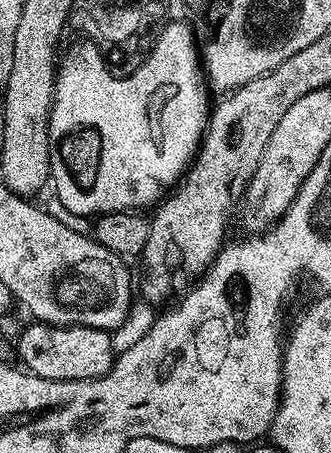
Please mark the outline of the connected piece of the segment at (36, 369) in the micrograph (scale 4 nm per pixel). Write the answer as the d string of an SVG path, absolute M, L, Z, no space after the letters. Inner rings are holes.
M30 323L19 333L19 357L22 368L41 379L50 381L88 381L108 376L117 361L117 346L112 334L105 329L94 329L84 325L45 325Z

